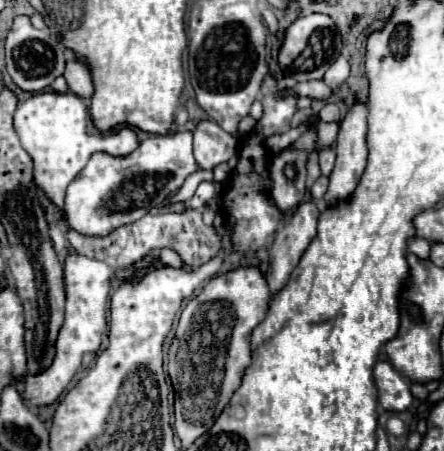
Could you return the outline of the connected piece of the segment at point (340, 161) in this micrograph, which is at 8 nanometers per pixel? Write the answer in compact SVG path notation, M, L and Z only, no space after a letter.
M355 102L345 118L339 122L339 134L337 134L337 144L335 144L335 152L337 152L337 162L335 168L329 176L329 190L325 194L325 202L331 206L335 204L339 198L349 198L365 170L367 164L367 144L365 144L365 132L367 132L367 106L361 102Z

